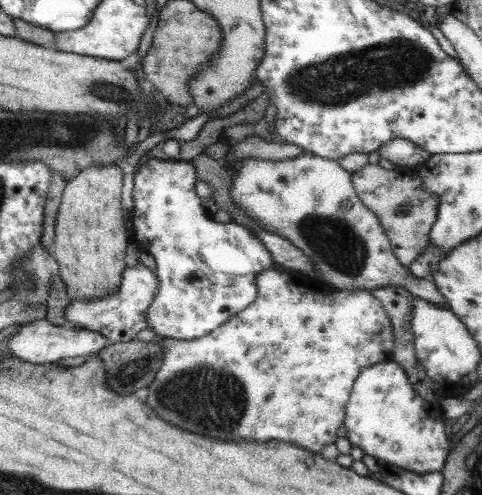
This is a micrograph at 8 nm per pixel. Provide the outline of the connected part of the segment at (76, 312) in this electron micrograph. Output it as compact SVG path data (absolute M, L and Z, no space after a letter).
M137 262L134 266L125 267L120 285L113 294L96 298L96 300L71 300L63 314L67 322L66 326L98 332L109 343L129 341L140 330L148 327L145 313L157 291L158 278L155 271Z

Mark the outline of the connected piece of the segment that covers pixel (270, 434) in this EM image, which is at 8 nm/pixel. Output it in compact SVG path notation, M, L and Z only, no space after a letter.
M273 268L262 270L255 277L256 295L254 301L241 310L238 314L233 314L227 318L215 330L209 334L193 340L177 340L174 338L160 338L162 346L162 360L153 380L146 386L147 396L145 404L155 412L157 418L183 428L187 432L206 436L219 442L239 442L240 440L252 440L253 442L285 441L296 447L307 449L313 453L319 453L325 448L325 444L335 442L335 432L343 425L342 420L354 378L361 370L368 366L389 360L390 351L393 350L392 330L389 318L380 302L366 290L349 289L337 290L331 288L331 292L315 292L319 288L309 286L299 286L299 284L289 284L285 282L285 274L277 272Z

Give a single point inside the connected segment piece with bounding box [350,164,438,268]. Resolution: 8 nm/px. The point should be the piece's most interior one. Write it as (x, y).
(405, 211)

